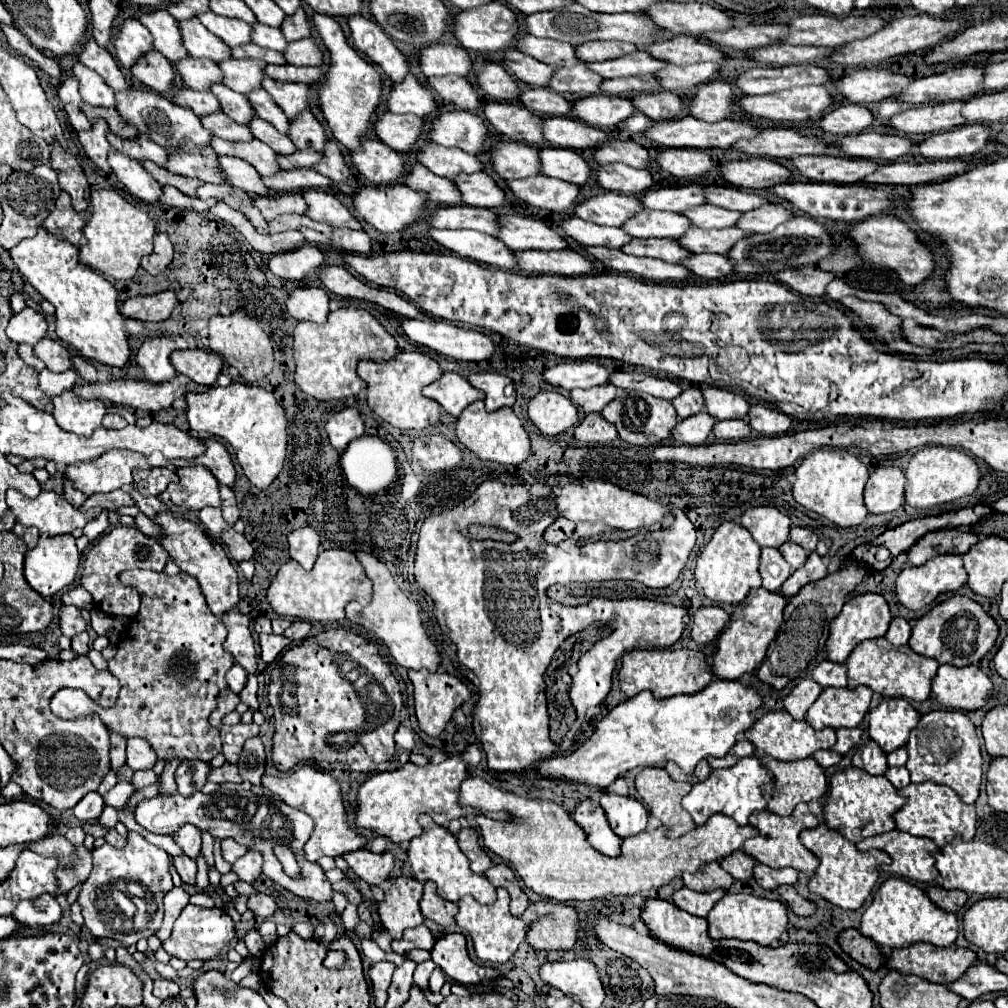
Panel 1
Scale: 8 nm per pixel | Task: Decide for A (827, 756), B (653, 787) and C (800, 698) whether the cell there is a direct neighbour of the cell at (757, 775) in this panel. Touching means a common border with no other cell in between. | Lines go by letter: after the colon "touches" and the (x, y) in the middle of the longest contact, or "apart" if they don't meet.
A: apart
B: touches (685, 809)
C: apart

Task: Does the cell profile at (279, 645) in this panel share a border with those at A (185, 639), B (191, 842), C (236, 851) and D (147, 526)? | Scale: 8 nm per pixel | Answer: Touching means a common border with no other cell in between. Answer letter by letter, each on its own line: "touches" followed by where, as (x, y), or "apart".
A: apart
B: apart
C: apart
D: apart

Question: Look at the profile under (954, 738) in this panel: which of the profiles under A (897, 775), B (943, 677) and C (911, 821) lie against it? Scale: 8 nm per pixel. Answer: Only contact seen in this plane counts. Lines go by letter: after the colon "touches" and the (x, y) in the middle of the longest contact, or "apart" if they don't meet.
A: touches (909, 773)
B: touches (958, 709)
C: touches (946, 786)

